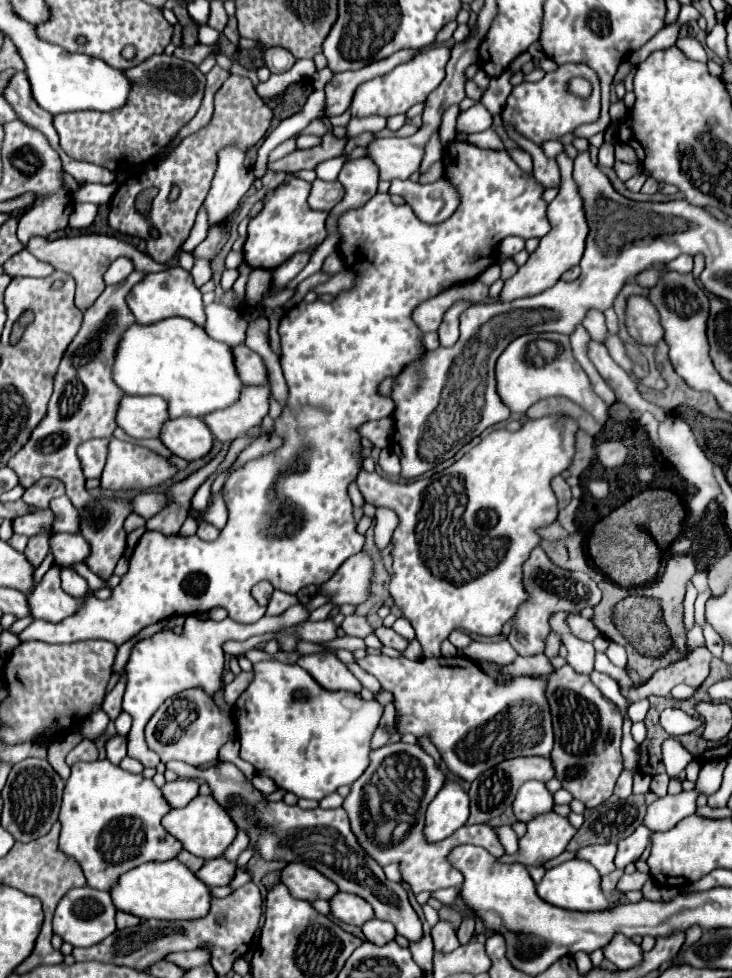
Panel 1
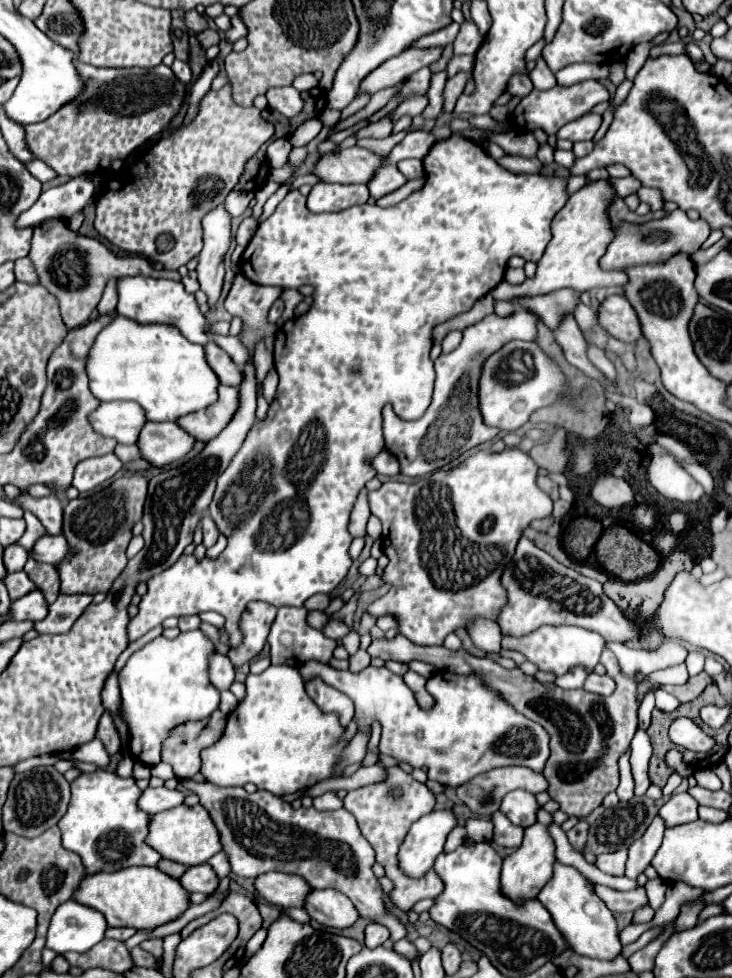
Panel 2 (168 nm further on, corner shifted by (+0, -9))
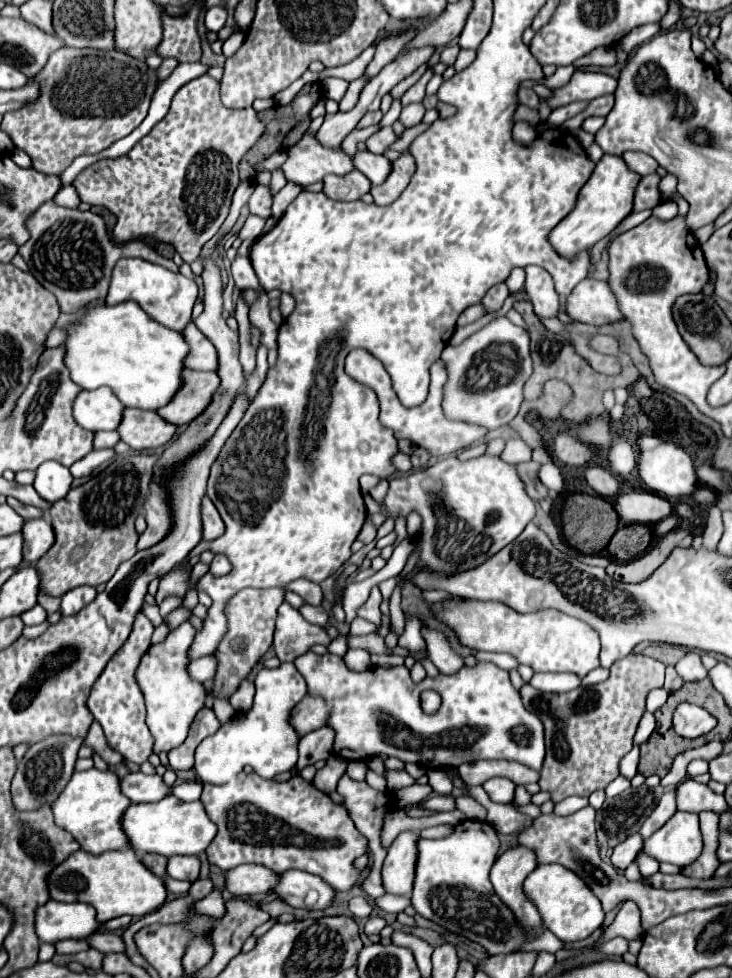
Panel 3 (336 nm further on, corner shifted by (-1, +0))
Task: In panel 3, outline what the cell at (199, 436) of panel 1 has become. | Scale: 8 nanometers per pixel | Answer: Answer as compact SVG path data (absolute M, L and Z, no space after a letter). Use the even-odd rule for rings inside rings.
M125 408L117 432L121 434L121 440L125 444L141 452L165 446L175 436L177 426L163 420L157 412L141 412L137 408Z

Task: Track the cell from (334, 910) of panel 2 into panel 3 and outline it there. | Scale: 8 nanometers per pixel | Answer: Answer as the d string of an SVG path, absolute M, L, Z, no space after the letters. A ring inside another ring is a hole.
M301 870L283 872L275 892L289 906L303 910L325 910L335 902L335 892L325 880Z

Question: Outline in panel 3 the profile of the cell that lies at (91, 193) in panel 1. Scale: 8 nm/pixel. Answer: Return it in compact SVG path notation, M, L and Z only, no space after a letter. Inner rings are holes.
M67 184L67 186L59 188L59 192L53 196L53 202L59 204L59 206L65 206L65 208L77 208L81 200L79 200L73 184Z

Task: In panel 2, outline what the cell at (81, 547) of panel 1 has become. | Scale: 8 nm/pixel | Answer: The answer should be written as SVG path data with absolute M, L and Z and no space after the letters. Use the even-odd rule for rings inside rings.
M42 535L34 547L32 547L32 557L40 563L50 563L56 565L56 561L62 561L68 553L68 543L62 535Z

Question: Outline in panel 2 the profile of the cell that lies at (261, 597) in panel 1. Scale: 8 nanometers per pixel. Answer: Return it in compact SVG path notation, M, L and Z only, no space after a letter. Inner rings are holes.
M252 601L246 605L242 617L240 617L240 631L242 631L242 643L228 651L228 657L234 667L250 663L260 651L264 649L270 625L276 617L276 607L262 603L262 601Z

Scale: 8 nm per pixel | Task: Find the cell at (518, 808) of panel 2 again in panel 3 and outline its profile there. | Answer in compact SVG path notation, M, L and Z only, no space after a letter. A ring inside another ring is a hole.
M491 778L485 782L485 792L489 794L489 798L493 802L499 802L499 804L511 804L515 800L515 784L511 780L505 780L505 778Z

